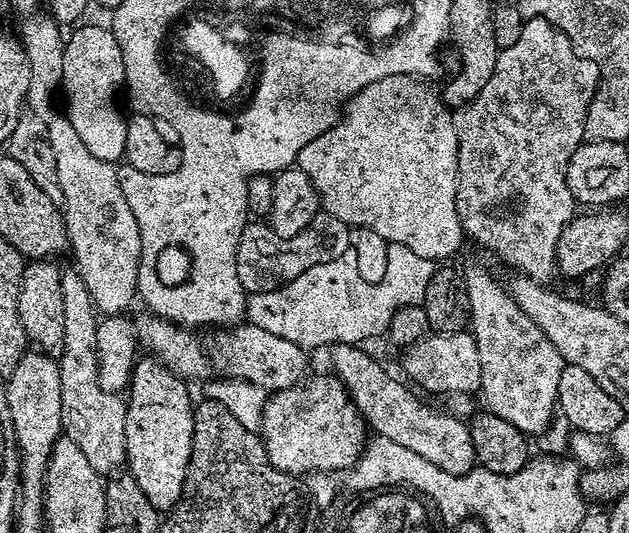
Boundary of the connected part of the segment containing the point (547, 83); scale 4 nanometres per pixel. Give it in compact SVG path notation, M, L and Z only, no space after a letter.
M528 19L523 24L521 37L517 37L517 42L500 50L497 65L493 69L493 77L489 77L489 81L485 81L485 89L481 89L481 93L477 93L477 97L473 97L473 101L469 101L464 107L454 108L451 116L457 133L457 161L459 162L459 184L455 194L455 204L463 230L470 238L472 235L481 246L496 251L501 258L508 259L513 266L519 267L515 269L532 279L547 281L551 274L553 276L556 274L557 243L561 241L563 230L571 224L571 220L577 214L577 204L567 184L567 166L580 143L584 142L583 130L585 129L587 107L593 101L598 87L599 67L592 59L586 59L580 55L572 45L571 39L565 37L565 33L549 21Z

